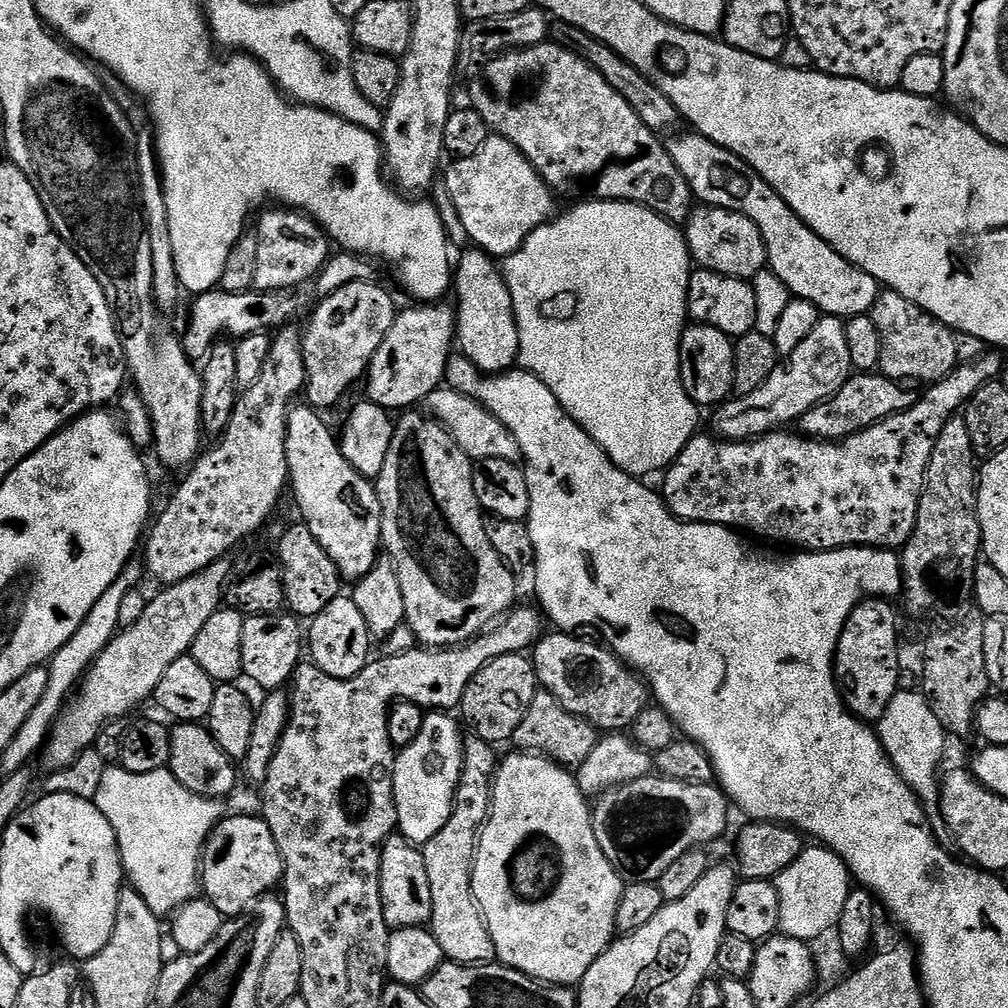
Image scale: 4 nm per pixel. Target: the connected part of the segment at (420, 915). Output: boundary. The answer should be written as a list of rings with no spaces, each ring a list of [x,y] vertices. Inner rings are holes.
[[[399,834],[388,837],[380,855],[380,897],[389,929],[423,928],[431,925],[430,878],[426,878],[423,851],[417,845],[409,844]]]

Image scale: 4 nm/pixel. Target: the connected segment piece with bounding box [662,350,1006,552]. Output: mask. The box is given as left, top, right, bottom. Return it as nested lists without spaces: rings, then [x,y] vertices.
[[[988,350],[985,356],[969,364],[957,363],[955,370],[931,385],[913,408],[905,412],[904,409],[898,410],[864,432],[847,436],[839,442],[825,442],[803,434],[787,436],[789,433],[784,430],[770,432],[751,442],[697,434],[686,442],[678,458],[663,473],[662,499],[678,520],[687,520],[689,524],[722,524],[745,533],[757,532],[768,540],[785,540],[796,550],[903,549],[916,525],[934,442],[938,442],[942,426],[946,426],[950,417],[957,415],[972,396],[982,390],[982,386],[999,377],[1006,364],[1000,356],[1003,355],[999,351]]]

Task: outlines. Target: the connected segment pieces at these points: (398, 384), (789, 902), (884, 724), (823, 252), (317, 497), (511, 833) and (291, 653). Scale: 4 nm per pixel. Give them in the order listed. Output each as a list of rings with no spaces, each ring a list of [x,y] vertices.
[[[416,306],[397,311],[396,320],[384,335],[384,340],[368,365],[367,399],[379,408],[408,408],[427,401],[428,395],[445,383],[448,362],[454,352],[454,337],[458,332],[455,311],[440,306]]]
[[[823,846],[805,847],[797,860],[790,862],[786,870],[774,877],[774,883],[778,890],[779,931],[805,942],[813,942],[827,928],[837,927],[848,893],[854,888],[853,877],[844,865],[844,859],[831,848]]]
[[[897,690],[890,706],[886,706],[884,716],[878,722],[878,735],[884,753],[890,758],[906,786],[910,786],[910,790],[920,799],[925,809],[936,810],[940,806],[940,763],[944,760],[946,733],[942,722],[934,718],[934,710],[930,710],[930,702],[923,691],[904,691]]]
[[[687,131],[672,141],[669,139],[666,147],[674,166],[678,166],[682,178],[686,178],[693,197],[704,206],[741,212],[757,224],[766,246],[767,267],[793,297],[808,300],[826,316],[869,315],[882,291],[880,281],[835,252],[745,160],[710,142],[699,132]]]
[[[311,406],[293,407],[288,414],[288,437],[286,438],[286,458],[290,473],[290,492],[296,495],[296,504],[304,515],[303,523],[308,532],[330,554],[336,569],[345,581],[355,582],[369,575],[376,564],[376,555],[382,552],[382,510],[380,495],[376,492],[375,483],[363,476],[342,454],[337,437],[324,432],[320,421],[321,413]]]
[[[519,750],[513,751],[513,753],[513,756],[508,756],[505,760],[503,757],[499,761],[494,773],[490,815],[480,832],[480,843],[476,846],[476,860],[472,864],[474,898],[478,902],[480,912],[484,915],[486,926],[490,930],[490,938],[494,938],[494,950],[499,963],[507,964],[508,967],[532,976],[535,980],[543,980],[545,984],[576,986],[586,974],[586,970],[590,970],[590,966],[594,966],[594,962],[607,950],[617,935],[618,906],[626,884],[621,873],[617,872],[616,867],[606,858],[606,854],[602,854],[602,846],[598,846],[598,838],[594,838],[590,800],[581,790],[575,775],[569,769],[549,760],[547,756]]]
[[[252,614],[244,621],[242,630],[243,675],[249,676],[263,690],[280,690],[295,677],[296,669],[302,663],[300,651],[306,648],[306,632],[295,615],[273,614],[262,616]]]

